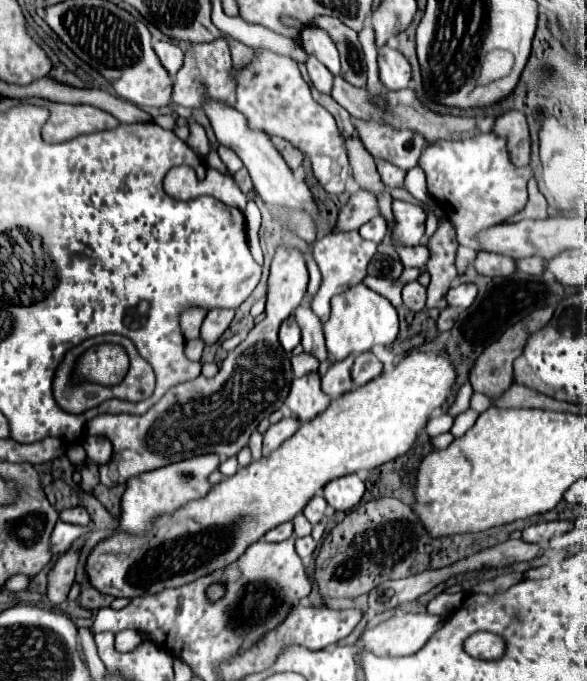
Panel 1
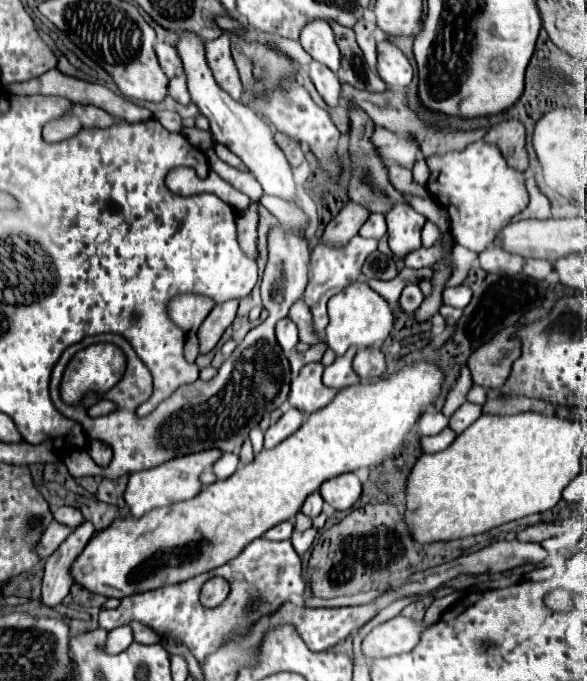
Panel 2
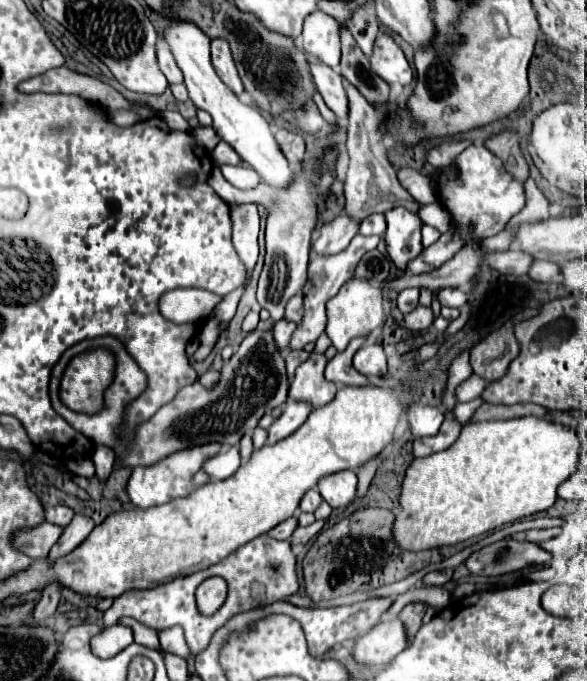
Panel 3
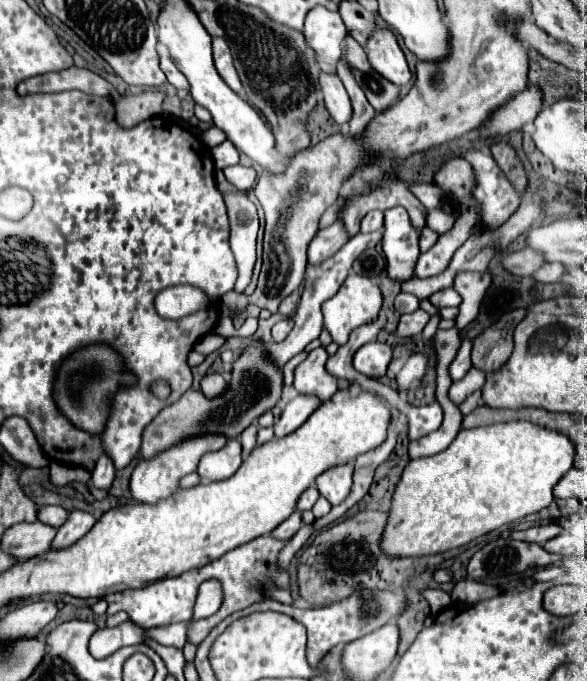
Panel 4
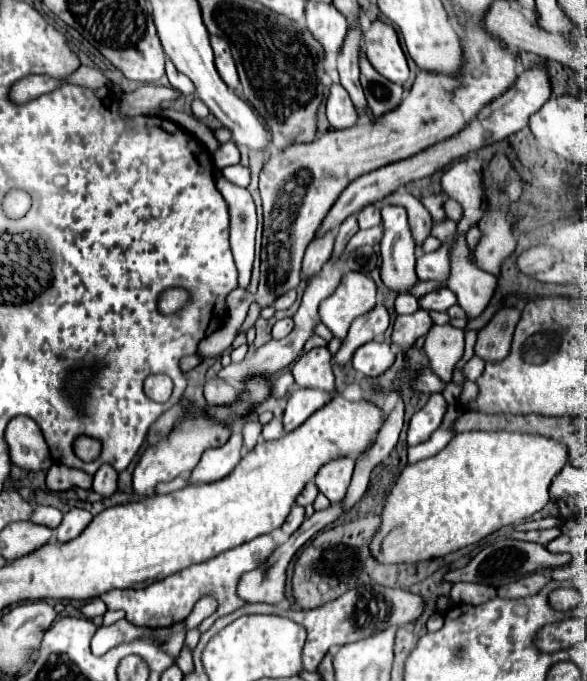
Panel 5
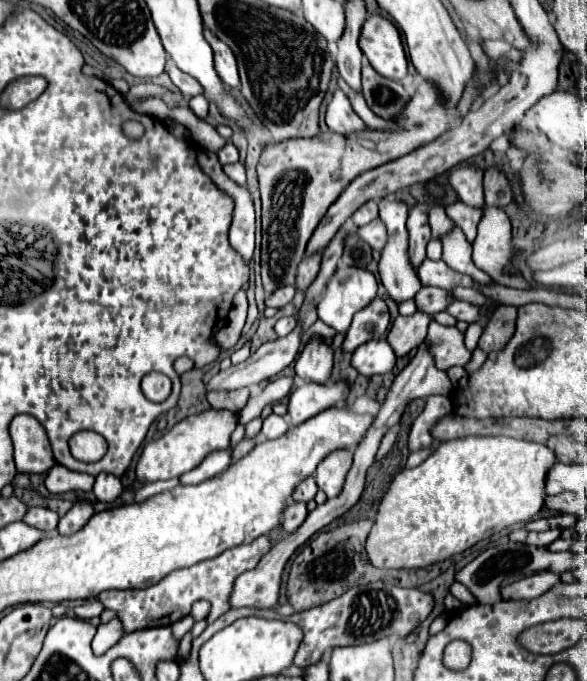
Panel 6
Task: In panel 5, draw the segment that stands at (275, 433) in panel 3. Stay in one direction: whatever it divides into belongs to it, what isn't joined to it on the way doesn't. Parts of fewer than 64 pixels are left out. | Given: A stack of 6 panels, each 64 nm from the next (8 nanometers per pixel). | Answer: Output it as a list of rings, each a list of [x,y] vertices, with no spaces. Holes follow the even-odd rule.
[[[298,390],[296,394],[292,394],[288,398],[288,406],[284,410],[282,416],[282,424],[284,424],[284,432],[292,432],[296,430],[300,424],[304,424],[318,408],[322,408],[326,404],[326,400],[330,400],[332,396],[328,396],[328,392],[316,392],[316,390]]]

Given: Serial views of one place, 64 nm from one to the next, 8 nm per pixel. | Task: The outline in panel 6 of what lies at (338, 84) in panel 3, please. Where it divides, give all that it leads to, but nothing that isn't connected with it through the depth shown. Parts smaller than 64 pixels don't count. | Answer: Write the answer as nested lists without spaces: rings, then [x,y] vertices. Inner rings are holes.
[[[340,88],[334,92],[334,98],[326,108],[326,124],[332,132],[338,132],[338,134],[348,134],[348,132],[366,128],[360,116],[352,110],[350,98]]]

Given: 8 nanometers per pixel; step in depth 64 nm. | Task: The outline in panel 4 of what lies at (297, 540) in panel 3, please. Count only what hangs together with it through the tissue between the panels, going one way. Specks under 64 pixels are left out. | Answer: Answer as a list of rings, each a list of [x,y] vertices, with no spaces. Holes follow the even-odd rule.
[[[392,410],[392,424],[390,424],[390,430],[388,430],[388,440],[384,444],[380,444],[378,448],[362,454],[356,458],[356,478],[354,478],[354,490],[352,490],[352,496],[348,500],[344,500],[342,504],[334,506],[332,512],[328,516],[322,516],[314,522],[314,530],[322,530],[326,528],[328,524],[334,522],[334,518],[340,518],[346,514],[346,510],[350,506],[354,506],[366,492],[368,492],[368,486],[372,482],[372,476],[374,476],[374,470],[390,456],[390,452],[394,450],[394,444],[396,444],[396,418],[398,418],[398,410]]]

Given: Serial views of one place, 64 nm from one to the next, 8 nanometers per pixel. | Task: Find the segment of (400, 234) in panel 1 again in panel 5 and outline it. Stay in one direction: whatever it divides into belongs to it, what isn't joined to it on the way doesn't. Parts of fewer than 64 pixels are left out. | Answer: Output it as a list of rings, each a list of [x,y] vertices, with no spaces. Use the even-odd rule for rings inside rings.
[[[388,206],[382,210],[384,238],[382,250],[382,282],[398,294],[408,292],[416,282],[416,240],[408,226],[408,218],[402,206]]]

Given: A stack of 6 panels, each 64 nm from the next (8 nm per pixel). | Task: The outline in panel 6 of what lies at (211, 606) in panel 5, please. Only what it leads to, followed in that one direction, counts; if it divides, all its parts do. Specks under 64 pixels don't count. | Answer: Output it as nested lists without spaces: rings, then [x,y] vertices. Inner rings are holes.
[[[198,600],[194,606],[192,606],[192,618],[194,618],[194,622],[200,622],[200,620],[204,620],[208,614],[210,614],[210,602],[208,600]]]

